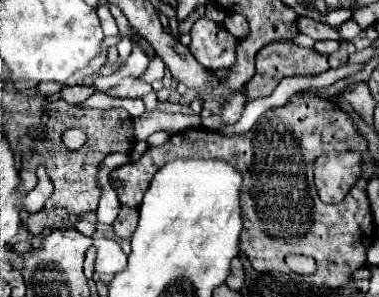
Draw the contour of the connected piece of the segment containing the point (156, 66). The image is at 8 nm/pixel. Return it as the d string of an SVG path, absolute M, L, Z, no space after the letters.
M155 56L155 60L151 60L151 62L149 62L149 66L147 66L147 70L143 72L141 80L143 80L143 82L155 82L155 80L161 80L161 78L163 78L163 70L165 70L165 68L163 60Z

